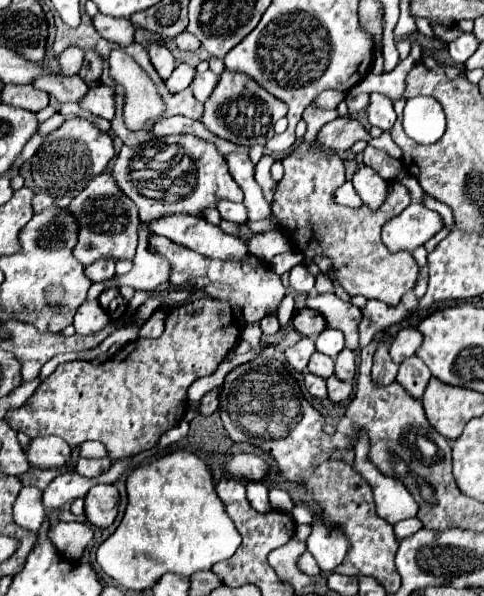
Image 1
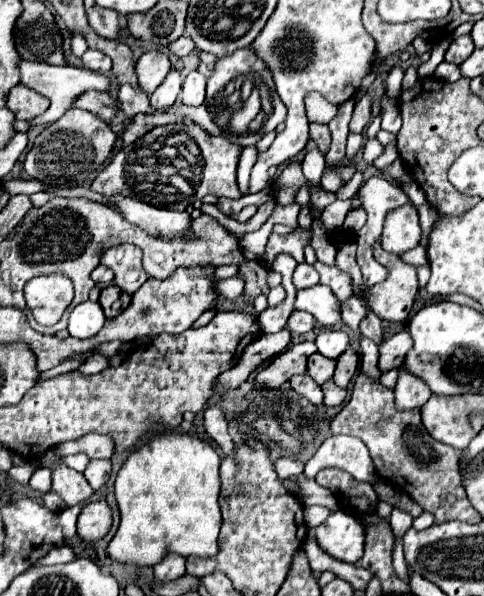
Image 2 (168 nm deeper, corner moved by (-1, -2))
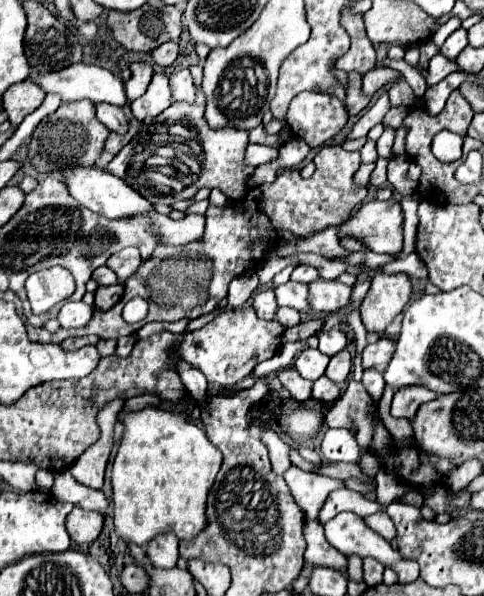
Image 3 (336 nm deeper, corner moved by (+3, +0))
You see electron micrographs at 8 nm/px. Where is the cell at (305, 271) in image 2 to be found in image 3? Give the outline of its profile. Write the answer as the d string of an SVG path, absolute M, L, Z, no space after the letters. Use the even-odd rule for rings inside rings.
M298 264L290 276L294 282L304 282L304 284L310 284L318 278L318 270L312 268L312 266L306 266L306 264Z

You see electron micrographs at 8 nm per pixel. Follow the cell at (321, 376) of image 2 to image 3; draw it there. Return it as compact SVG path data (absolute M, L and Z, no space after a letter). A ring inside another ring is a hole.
M306 348L306 350L302 350L302 354L296 358L294 368L298 370L298 374L300 374L302 378L314 382L314 380L318 380L318 378L324 374L328 362L330 362L330 358L328 358L326 354L322 354L320 350L316 350L316 348Z

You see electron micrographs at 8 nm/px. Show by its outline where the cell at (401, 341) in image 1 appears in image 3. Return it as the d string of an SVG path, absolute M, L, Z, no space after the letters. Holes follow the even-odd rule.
M380 336L376 342L368 344L362 350L362 368L376 368L376 366L386 366L394 354L394 342L388 340L386 336Z

